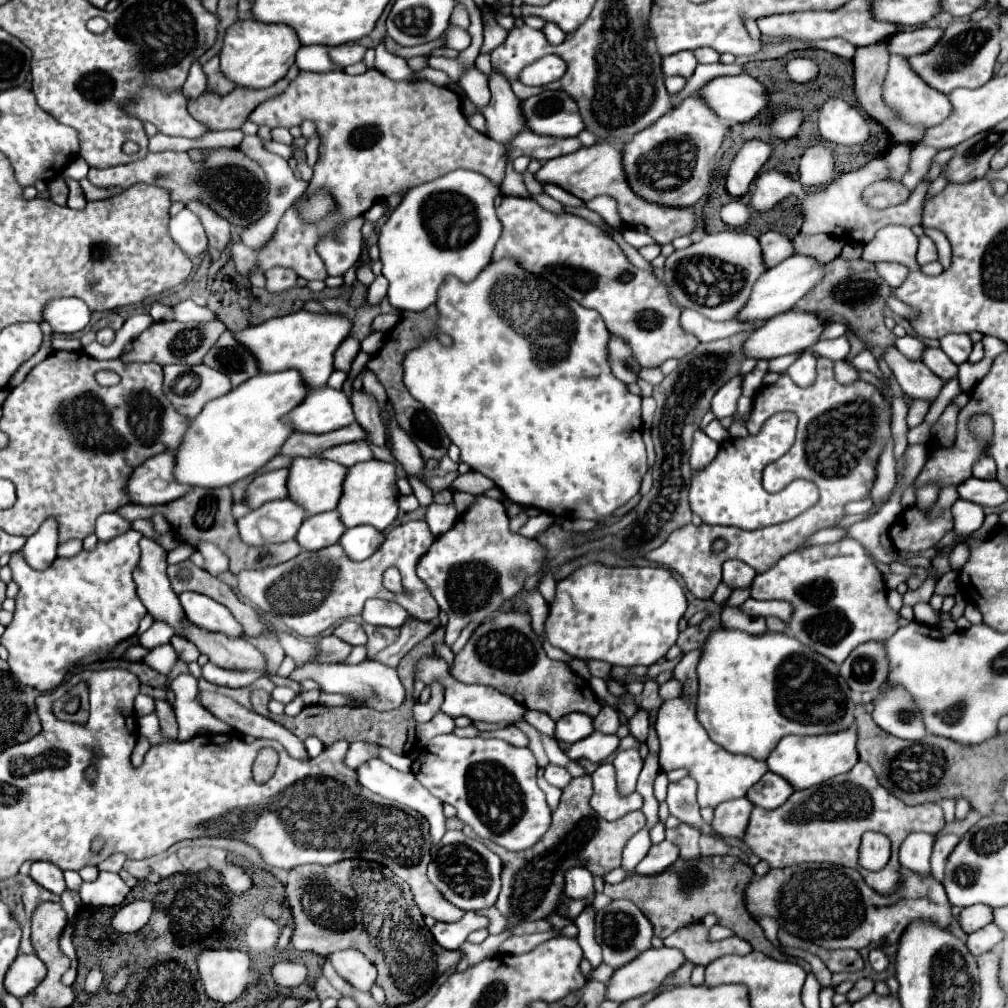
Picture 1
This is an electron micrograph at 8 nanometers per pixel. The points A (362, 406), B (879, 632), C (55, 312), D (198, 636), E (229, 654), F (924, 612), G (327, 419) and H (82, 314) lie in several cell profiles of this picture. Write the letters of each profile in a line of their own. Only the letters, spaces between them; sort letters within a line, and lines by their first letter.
A
B
C H
D E
F
G

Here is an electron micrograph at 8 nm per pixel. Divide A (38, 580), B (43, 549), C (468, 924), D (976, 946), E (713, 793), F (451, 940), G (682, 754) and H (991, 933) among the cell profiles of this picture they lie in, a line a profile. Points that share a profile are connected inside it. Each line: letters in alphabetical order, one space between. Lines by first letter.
A
B
C F
D H
E G

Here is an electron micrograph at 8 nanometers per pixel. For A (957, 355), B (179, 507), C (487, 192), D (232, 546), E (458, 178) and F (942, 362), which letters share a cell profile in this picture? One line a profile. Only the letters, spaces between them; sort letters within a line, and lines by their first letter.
A
B D
C E
F

